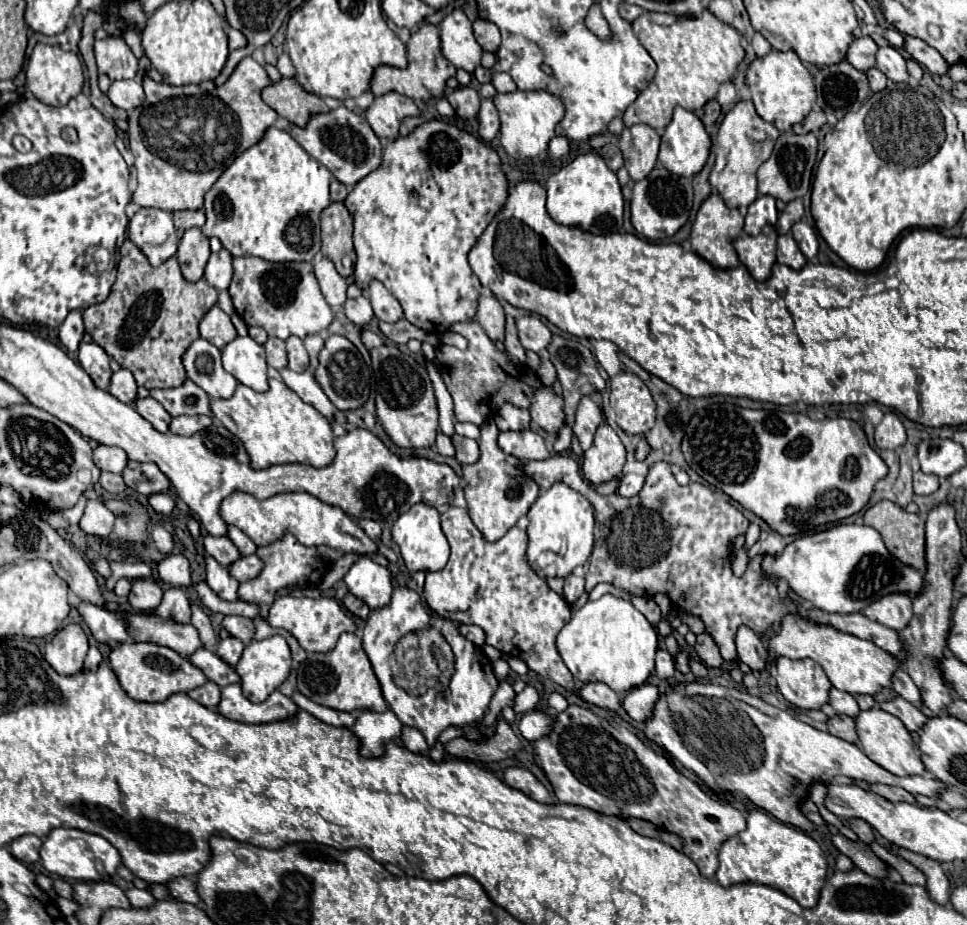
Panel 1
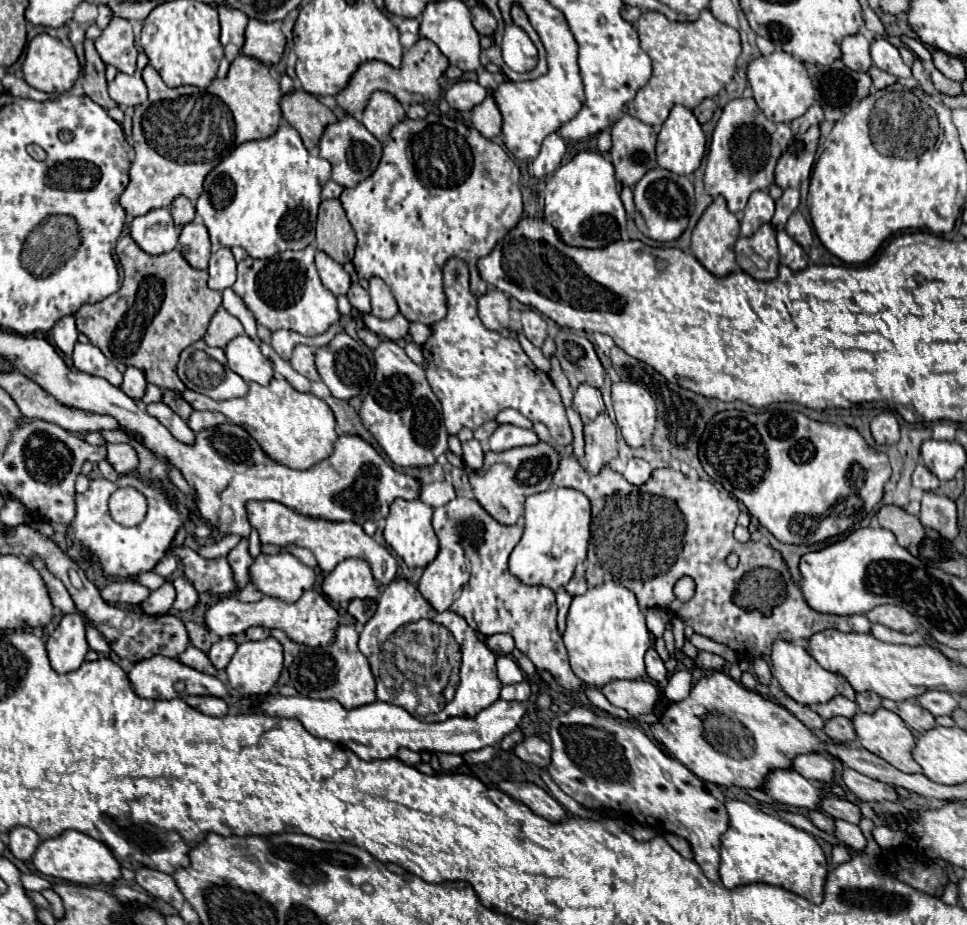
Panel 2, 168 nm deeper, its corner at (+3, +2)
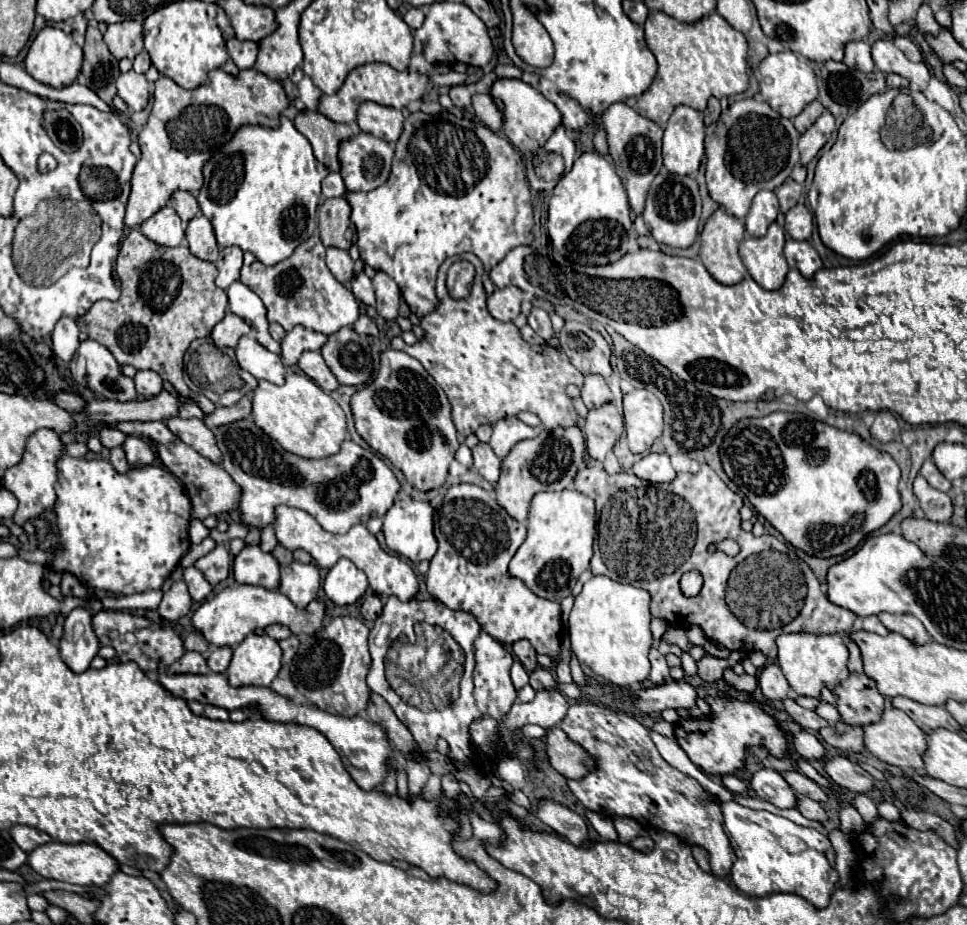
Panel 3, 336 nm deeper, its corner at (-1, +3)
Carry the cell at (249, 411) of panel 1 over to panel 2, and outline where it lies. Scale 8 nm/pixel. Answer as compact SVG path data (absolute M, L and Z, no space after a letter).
M274 376L270 386L252 382L246 396L226 402L214 402L212 398L192 390L178 392L178 396L184 398L194 410L218 410L234 424L246 426L248 434L264 448L264 452L268 452L268 456L294 470L306 470L312 464L328 458L338 438L334 430L336 420L330 406L310 392L294 390L282 376Z

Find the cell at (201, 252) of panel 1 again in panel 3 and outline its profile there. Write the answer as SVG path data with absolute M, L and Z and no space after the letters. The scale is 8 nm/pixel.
M202 215L194 217L188 223L186 239L190 243L192 255L196 255L198 259L212 261L212 263L218 259L218 245L216 245L216 237L212 233L212 225Z

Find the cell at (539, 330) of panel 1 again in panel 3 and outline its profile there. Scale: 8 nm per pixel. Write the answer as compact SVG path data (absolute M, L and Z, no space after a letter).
M534 307L534 309L530 311L530 315L528 315L528 325L530 325L544 341L548 341L548 339L554 335L552 323L550 323L550 315L548 315L544 309Z

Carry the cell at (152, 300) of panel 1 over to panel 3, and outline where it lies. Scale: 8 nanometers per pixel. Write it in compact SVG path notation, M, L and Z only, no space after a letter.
M138 227L130 229L126 239L120 245L120 255L116 261L116 273L122 279L122 295L118 301L98 301L94 303L82 317L78 317L78 327L84 331L90 339L104 345L120 365L132 365L136 369L152 369L156 371L164 381L172 383L174 389L190 397L204 412L212 413L215 405L204 395L192 393L188 385L184 383L184 353L188 345L198 337L208 337L212 327L224 317L228 297L226 291L218 289L214 285L214 279L218 275L216 267L208 261L202 261L194 257L188 249L188 245L180 247L162 247L146 239Z

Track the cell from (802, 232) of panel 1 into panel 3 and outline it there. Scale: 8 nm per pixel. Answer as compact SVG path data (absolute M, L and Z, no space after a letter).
M798 203L786 213L784 229L796 241L808 241L811 238L814 229L813 214L806 209L804 203Z

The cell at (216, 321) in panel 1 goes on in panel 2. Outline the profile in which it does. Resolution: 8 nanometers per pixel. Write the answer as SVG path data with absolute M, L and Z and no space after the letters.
M222 306L218 308L218 312L214 314L214 318L210 320L210 326L208 326L208 332L204 336L204 342L208 346L214 346L214 348L226 348L226 344L244 334L244 328L240 324L238 318L234 318L232 314L228 314Z

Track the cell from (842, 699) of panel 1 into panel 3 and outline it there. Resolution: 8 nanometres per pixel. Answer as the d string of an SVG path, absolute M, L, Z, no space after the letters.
M820 703L820 705L816 707L816 713L818 713L820 717L824 717L828 723L836 723L836 721L840 721L840 713L838 713L836 707L830 705L830 703Z

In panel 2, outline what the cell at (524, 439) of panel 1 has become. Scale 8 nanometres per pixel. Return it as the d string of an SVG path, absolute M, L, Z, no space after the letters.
M500 424L490 436L488 446L492 452L504 452L516 446L530 446L536 442L538 442L538 436L534 430L524 430L512 424Z

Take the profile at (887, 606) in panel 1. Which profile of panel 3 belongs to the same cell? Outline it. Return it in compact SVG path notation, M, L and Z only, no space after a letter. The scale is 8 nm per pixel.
M880 613L878 619L882 621L882 625L888 629L888 631L894 631L894 633L900 633L904 635L906 639L918 643L918 645L924 645L928 641L932 641L932 637L928 635L928 631L924 631L924 625L914 617L914 615L894 615L894 613Z

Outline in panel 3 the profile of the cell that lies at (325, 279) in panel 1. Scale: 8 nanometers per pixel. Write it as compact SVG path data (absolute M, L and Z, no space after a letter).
M328 247L326 249L326 265L330 269L330 273L340 281L346 283L354 277L354 261L350 259L348 251L336 249L336 247Z

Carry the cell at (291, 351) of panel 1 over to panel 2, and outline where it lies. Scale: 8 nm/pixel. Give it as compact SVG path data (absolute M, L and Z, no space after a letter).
M296 346L290 364L292 364L292 368L296 372L300 372L302 376L306 376L310 382L320 380L318 372L316 372L316 366L314 366L314 352L312 352L312 348L308 348L308 346Z

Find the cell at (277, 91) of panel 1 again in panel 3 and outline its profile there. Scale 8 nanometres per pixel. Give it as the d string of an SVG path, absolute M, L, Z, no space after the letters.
M298 111L294 119L296 129L312 143L314 155L320 163L324 163L330 171L338 171L338 143L346 137L352 137L350 125L334 123L318 111Z

